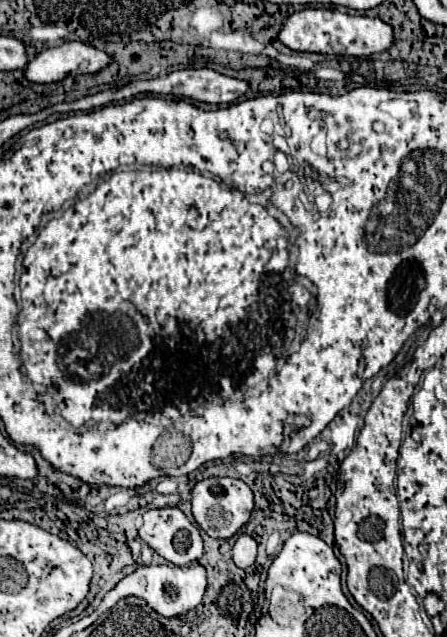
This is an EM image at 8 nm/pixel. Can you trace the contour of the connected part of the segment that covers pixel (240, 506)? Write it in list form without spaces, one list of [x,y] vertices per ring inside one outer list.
[[[208,478],[194,486],[192,490],[192,514],[198,526],[210,536],[226,540],[234,536],[250,518],[254,508],[254,496],[250,486],[236,478]]]

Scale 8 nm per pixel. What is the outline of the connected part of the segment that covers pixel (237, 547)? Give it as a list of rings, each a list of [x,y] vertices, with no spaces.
[[[242,534],[238,540],[236,540],[236,544],[234,544],[234,548],[232,548],[232,560],[234,560],[234,564],[238,566],[238,568],[248,568],[248,566],[252,566],[254,564],[254,560],[256,560],[256,540],[252,538],[252,536],[246,536],[246,534]]]

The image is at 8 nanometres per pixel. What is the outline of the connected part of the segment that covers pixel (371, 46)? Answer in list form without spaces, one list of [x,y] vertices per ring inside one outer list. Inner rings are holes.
[[[306,8],[290,14],[278,32],[284,46],[296,52],[320,52],[320,54],[342,54],[342,56],[370,56],[382,52],[394,44],[392,26],[380,18],[350,16],[330,8]]]

